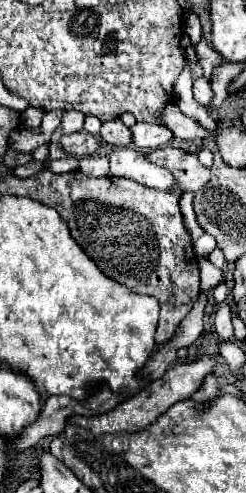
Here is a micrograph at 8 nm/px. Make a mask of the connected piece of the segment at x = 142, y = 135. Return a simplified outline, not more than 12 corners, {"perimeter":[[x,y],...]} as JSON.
{"perimeter":[[133,124],[131,138],[139,150],[169,144],[173,132],[157,124]]}

